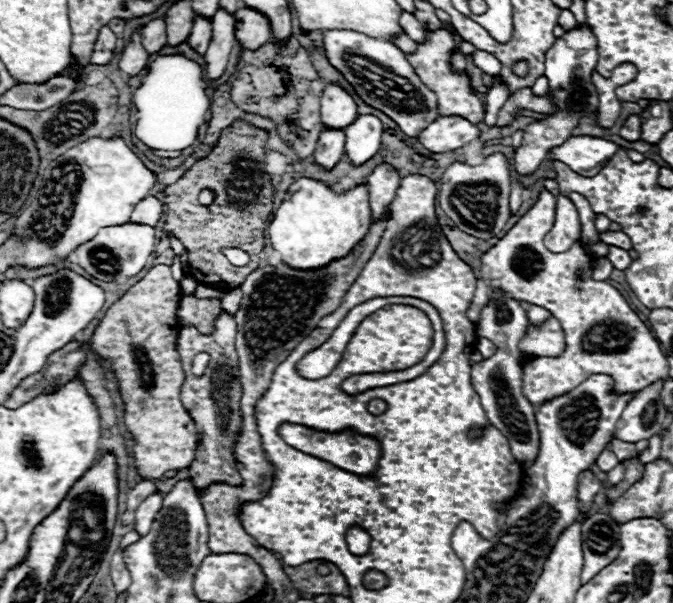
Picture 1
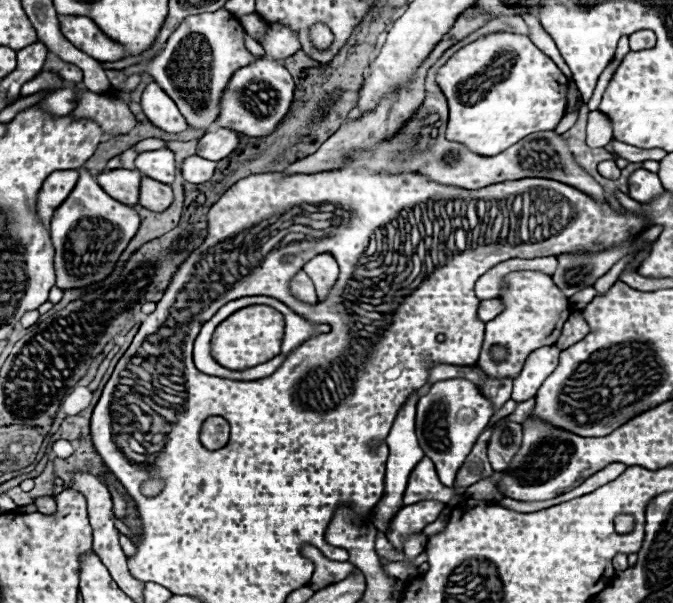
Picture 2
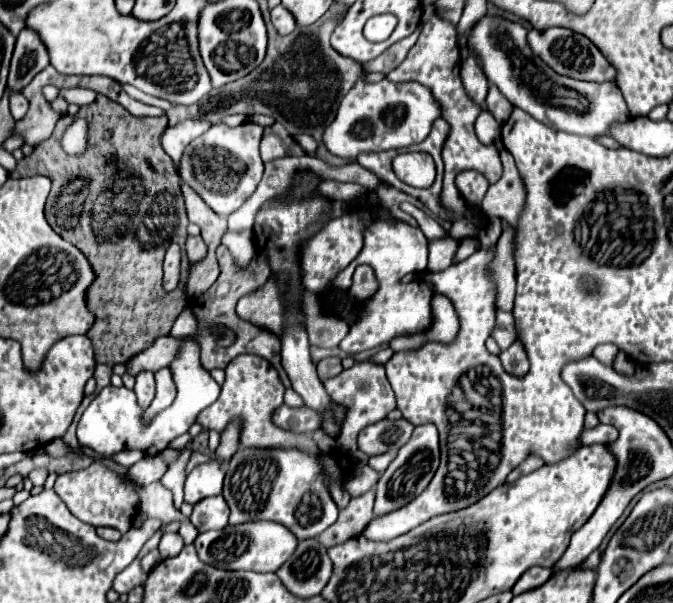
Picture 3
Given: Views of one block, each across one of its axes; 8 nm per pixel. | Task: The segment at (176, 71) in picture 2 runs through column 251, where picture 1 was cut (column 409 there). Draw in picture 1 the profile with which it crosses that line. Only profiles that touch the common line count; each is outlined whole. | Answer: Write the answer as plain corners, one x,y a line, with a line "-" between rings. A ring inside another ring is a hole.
432,30
428,32
428,42
418,44
416,52
406,56
408,56
408,62
414,66
416,74
420,74
420,80
424,80
424,84
436,94
440,116
460,116
460,118
468,118
472,124
480,124
484,120
486,108
482,100
474,94
470,76
466,72
452,70
450,66
452,44
454,44
454,38
448,30

